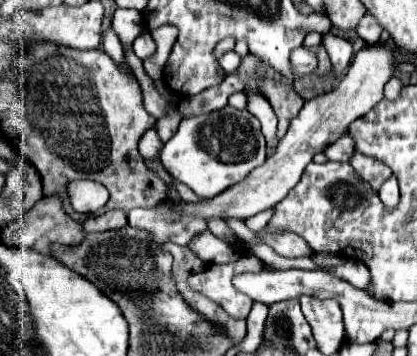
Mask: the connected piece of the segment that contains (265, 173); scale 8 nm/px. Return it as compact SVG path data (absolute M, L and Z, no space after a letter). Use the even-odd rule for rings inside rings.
M374 44L362 48L360 52L356 52L348 72L342 76L340 84L332 92L306 100L300 114L292 120L286 136L278 142L276 152L268 156L266 162L258 166L254 174L250 174L250 178L244 178L242 182L230 186L230 190L224 190L222 194L218 194L218 198L210 198L200 204L178 204L176 208L186 214L200 216L204 220L208 220L210 216L218 218L234 216L246 220L262 210L272 208L292 190L294 184L298 184L304 168L312 162L314 154L322 152L328 144L336 142L336 138L342 132L346 132L356 118L370 112L384 98L382 94L384 84L394 76L394 70L396 70L396 56L390 46Z

